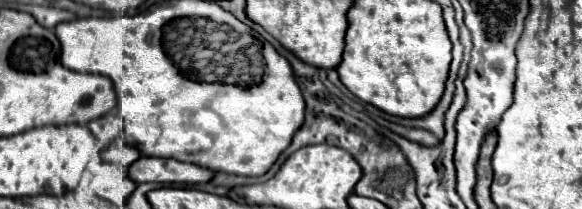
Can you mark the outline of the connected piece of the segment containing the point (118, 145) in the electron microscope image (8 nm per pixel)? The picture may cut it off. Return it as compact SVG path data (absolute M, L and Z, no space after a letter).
M124 137L114 139L108 147L102 149L102 159L104 161L114 161L114 163L122 163L122 167L128 169L128 165L132 161L138 161L142 157L142 153L136 147L130 147Z

